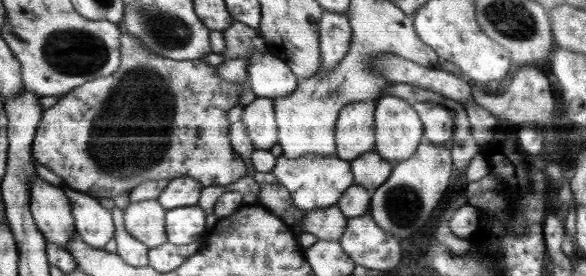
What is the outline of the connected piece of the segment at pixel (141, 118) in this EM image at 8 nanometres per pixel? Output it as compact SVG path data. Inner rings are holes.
M124 29L123 35L121 36L120 49L123 60L117 72L100 79L99 82L83 84L80 88L60 98L55 105L44 110L32 143L32 157L37 160L37 163L41 163L41 165L46 166L49 171L53 171L55 175L61 177L63 179L63 186L66 189L73 189L87 194L89 197L95 198L96 200L101 197L110 197L113 199L116 195L124 191L129 192L130 189L149 180L172 180L187 176L201 181L202 187L206 188L210 185L229 185L230 183L235 183L235 181L241 179L241 177L248 175L248 166L246 166L241 157L235 153L231 145L231 139L229 139L231 109L235 109L236 106L239 106L239 101L241 101L239 100L239 96L241 96L240 91L243 88L246 89L248 86L247 80L240 81L239 83L225 81L222 77L218 76L218 69L216 69L216 66L206 64L202 59L177 61L174 58L161 57L157 53L148 51L144 44L140 43L138 37L133 37L125 33ZM140 133L143 133L143 137L147 137L147 141L159 141L159 145L139 145Z

